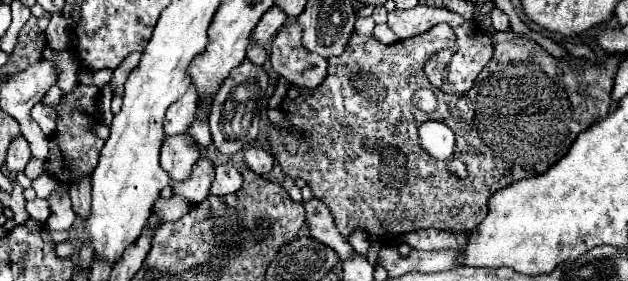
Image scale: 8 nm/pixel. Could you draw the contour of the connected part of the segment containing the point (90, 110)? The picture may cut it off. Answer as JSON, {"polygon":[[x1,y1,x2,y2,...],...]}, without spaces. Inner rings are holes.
{"polygon":[[78,84,72,92,64,92,62,100,52,106,56,112,56,132,48,138,50,150,48,150,48,158,44,166,46,166,46,172,58,182,76,184,78,180,88,178,98,164,98,156,100,156,100,148,104,146,104,140,98,138,94,132,94,126,100,124,102,120,96,100,100,100,98,86]]}

